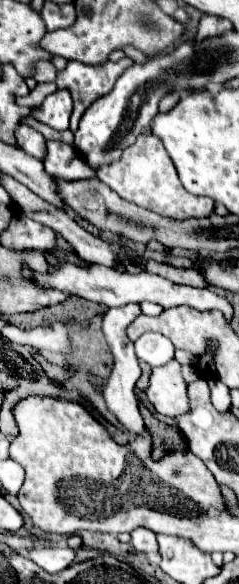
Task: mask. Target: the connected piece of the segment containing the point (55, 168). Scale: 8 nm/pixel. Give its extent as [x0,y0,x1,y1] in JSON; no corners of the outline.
[44,142,96,180]

